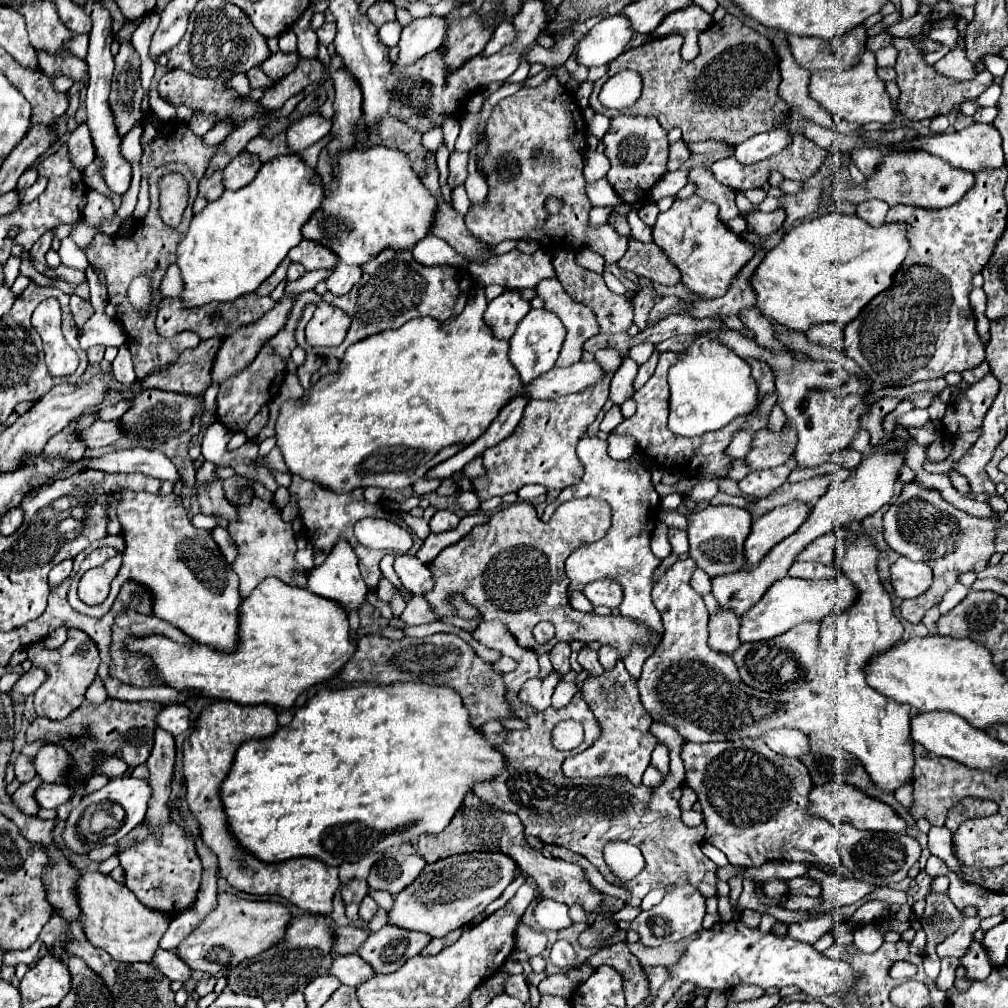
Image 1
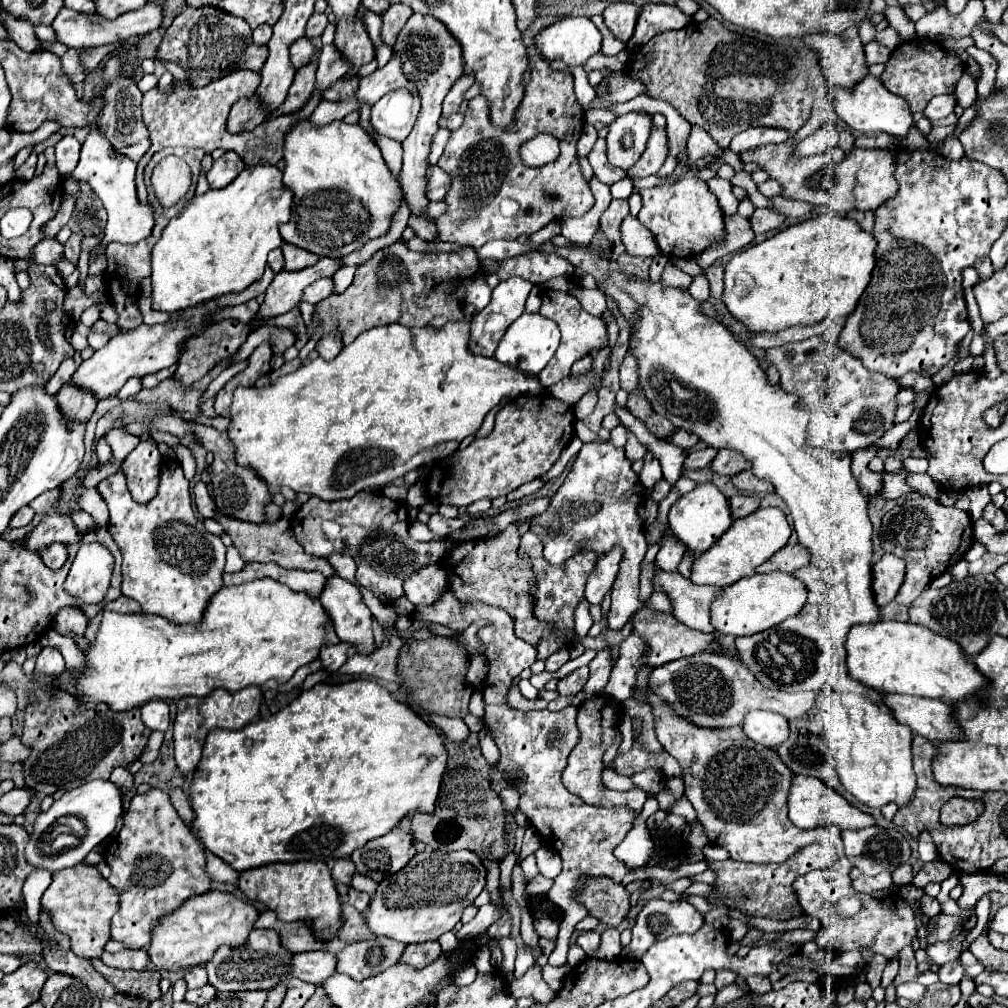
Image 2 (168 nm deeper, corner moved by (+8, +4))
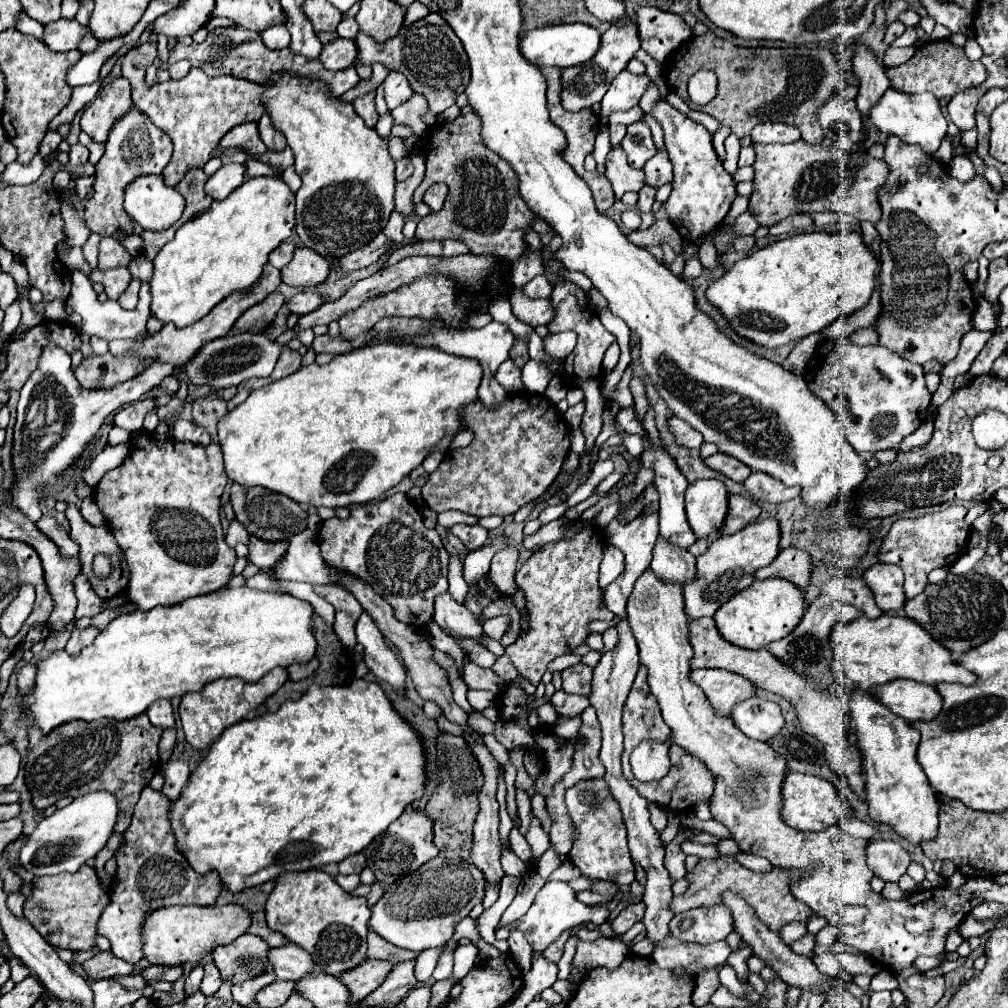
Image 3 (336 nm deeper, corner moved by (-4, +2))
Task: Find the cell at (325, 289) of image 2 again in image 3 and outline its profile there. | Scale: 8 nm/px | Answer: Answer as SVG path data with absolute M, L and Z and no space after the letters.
M303 290L303 292L295 294L295 296L287 302L287 308L289 308L289 312L295 312L297 316L303 316L303 314L309 314L309 312L317 310L323 302L325 302L325 300L323 300L321 294L311 292L311 290Z

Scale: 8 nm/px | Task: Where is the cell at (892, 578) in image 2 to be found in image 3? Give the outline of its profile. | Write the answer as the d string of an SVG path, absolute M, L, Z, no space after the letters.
M873 564L863 574L865 584L873 590L877 606L885 614L893 614L905 604L905 592L903 592L903 572L897 564Z

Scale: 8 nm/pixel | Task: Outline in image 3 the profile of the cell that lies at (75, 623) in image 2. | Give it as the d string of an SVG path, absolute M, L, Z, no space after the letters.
M81 574L75 580L75 596L79 598L79 606L77 606L77 612L75 612L77 620L83 618L83 616L95 616L95 614L103 612L103 602L95 596L95 592L87 584L85 576L81 576Z

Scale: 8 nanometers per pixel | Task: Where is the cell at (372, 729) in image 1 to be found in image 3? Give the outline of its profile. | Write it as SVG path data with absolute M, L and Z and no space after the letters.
M359 678L341 686L313 684L299 700L285 702L277 712L267 712L267 714L255 716L253 720L241 720L229 726L219 736L219 742L215 742L209 748L207 758L191 774L191 780L185 792L181 794L181 798L173 802L171 826L175 832L179 832L177 836L179 850L185 854L185 858L191 862L191 866L197 872L217 870L225 888L229 888L231 892L239 892L243 888L251 888L267 880L273 880L277 874L283 874L283 872L309 870L323 864L341 862L343 858L367 848L375 836L385 832L387 826L405 812L407 806L421 800L421 796L425 794L425 782L427 782L425 766L427 766L427 758L425 758L425 746L423 746L421 734L395 710L393 702L387 698L385 690L377 682L367 682Z

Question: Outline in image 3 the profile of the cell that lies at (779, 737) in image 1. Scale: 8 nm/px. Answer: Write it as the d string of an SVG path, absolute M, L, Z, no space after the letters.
M763 696L737 704L733 710L733 720L745 736L761 742L769 742L785 726L781 708Z

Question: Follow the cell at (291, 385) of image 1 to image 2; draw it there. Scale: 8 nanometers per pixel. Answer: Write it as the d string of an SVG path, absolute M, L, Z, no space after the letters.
M163 416L163 418L155 418L153 422L129 422L125 432L127 434L135 434L141 436L145 432L149 432L151 428L159 428L165 432L171 432L173 436L183 436L185 432L193 434L199 438L199 442L211 450L215 454L215 462L211 464L213 468L213 500L217 504L217 510L229 518L237 518L243 522L253 522L253 524L263 524L265 522L265 506L271 502L271 492L267 488L267 484L257 478L249 468L237 466L235 464L235 452L233 452L233 444L227 438L225 432L219 432L211 426L203 426L203 424L195 424L195 422L185 422L177 416Z

